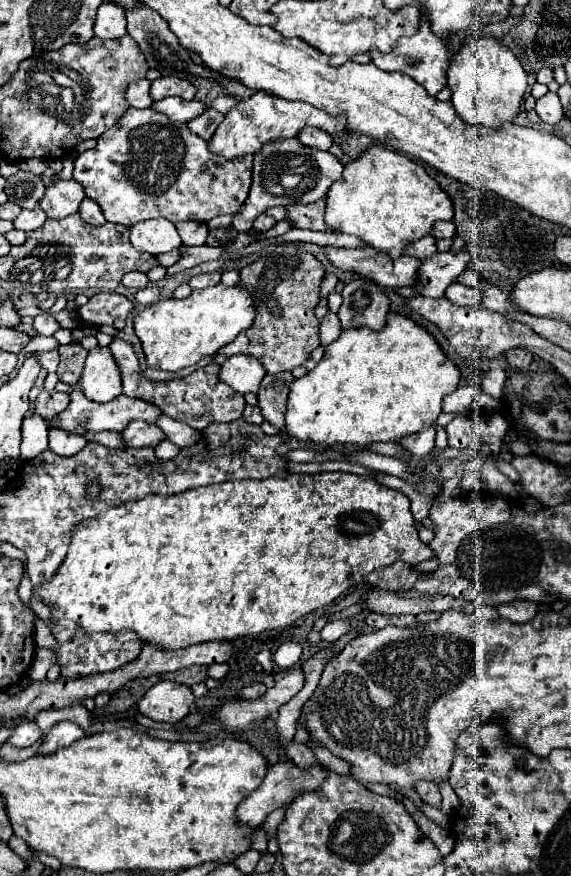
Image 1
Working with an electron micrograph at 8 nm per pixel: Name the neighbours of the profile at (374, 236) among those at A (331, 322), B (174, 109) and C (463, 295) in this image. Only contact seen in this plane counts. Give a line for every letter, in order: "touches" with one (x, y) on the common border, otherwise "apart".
A: apart
B: apart
C: apart

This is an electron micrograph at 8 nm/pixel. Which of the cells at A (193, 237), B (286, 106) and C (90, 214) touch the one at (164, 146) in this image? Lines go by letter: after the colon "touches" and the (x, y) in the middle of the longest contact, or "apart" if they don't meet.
A: touches (191, 220)
B: touches (223, 157)
C: touches (99, 207)

